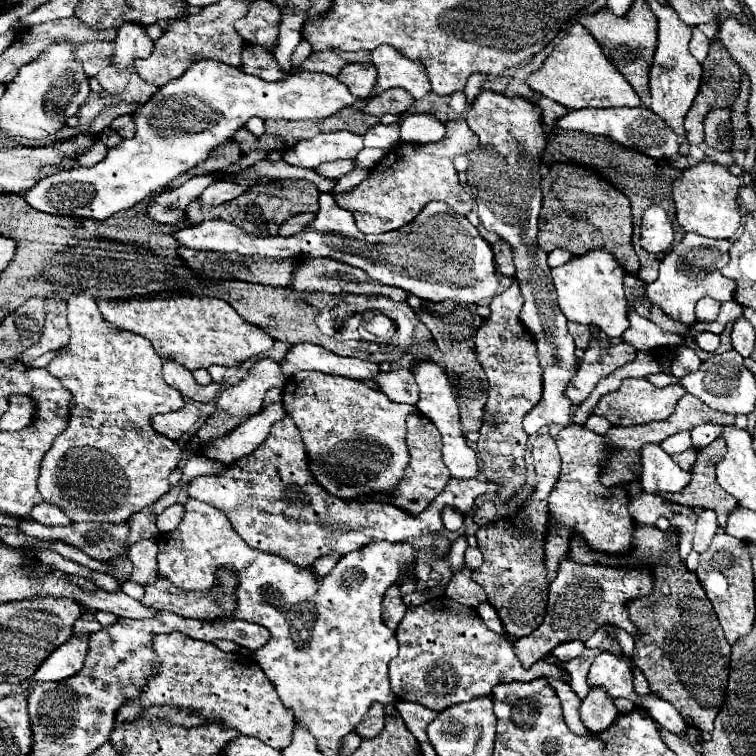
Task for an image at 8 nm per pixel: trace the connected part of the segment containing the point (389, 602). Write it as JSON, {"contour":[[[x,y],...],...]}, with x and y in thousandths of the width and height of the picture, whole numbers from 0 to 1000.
{"contour":[[[521,771],[513,782],[511,782],[511,790],[508,790],[508,811],[505,811],[505,816],[508,816],[508,824],[519,832],[519,835],[524,835],[524,829],[526,829],[526,824],[532,821],[532,816],[534,816],[534,811],[537,811],[537,800],[534,800],[534,795],[532,795],[532,784],[529,784],[529,771]]]}

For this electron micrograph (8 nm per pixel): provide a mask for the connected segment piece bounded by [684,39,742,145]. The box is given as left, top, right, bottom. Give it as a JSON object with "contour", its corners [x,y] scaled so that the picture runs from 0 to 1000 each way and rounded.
{"contour":[[[942,52],[939,57],[939,70],[937,70],[937,78],[929,83],[929,91],[931,91],[931,102],[929,102],[929,110],[926,110],[926,120],[907,152],[907,160],[905,160],[905,168],[907,168],[907,184],[913,187],[913,192],[926,192],[931,187],[931,152],[942,144],[952,144],[952,142],[968,142],[968,136],[974,134],[974,126],[976,126],[976,112],[979,112],[979,102],[981,102],[981,94],[976,89],[976,83],[971,78],[966,78],[960,62],[950,54],[950,52]]]}

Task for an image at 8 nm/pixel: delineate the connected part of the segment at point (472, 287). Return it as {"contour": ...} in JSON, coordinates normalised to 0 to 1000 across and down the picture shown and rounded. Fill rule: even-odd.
{"contour":[[[426,261],[418,290],[399,308],[384,316],[370,316],[370,311],[336,313],[312,298],[282,290],[262,299],[242,302],[233,308],[233,319],[262,332],[312,332],[320,337],[357,340],[365,345],[376,345],[381,340],[437,340],[476,353],[487,364],[508,369],[505,374],[521,374],[521,380],[571,401],[632,401],[653,393],[661,377],[648,324],[614,284],[598,284],[593,271],[582,266],[569,266],[553,282],[553,287],[532,303],[495,313],[474,306],[463,279],[447,274],[442,263]]]}

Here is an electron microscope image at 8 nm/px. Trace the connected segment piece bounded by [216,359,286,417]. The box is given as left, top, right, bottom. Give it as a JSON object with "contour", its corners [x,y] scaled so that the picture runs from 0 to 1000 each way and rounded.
{"contour":[[[347,475],[333,485],[325,501],[291,520],[286,528],[286,544],[299,544],[312,552],[339,549],[347,541],[352,517],[360,512],[376,512],[376,507],[378,499],[370,491],[370,480]]]}

